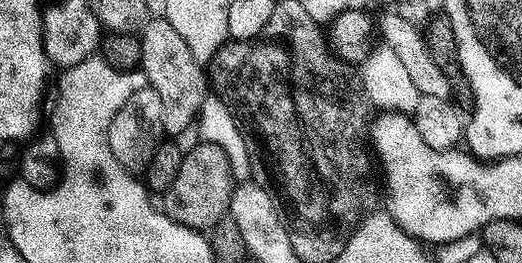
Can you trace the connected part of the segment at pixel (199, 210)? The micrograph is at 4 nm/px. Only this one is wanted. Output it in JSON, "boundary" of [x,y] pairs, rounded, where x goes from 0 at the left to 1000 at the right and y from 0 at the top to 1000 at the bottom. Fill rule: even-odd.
{"boundary":[[[379,544],[374,567],[354,570],[337,681],[330,681],[330,696],[314,722],[314,806],[318,821],[360,859],[362,871],[408,875],[410,859],[439,814],[441,760],[450,715],[452,677],[444,665],[437,589],[429,589],[421,559]]]}

